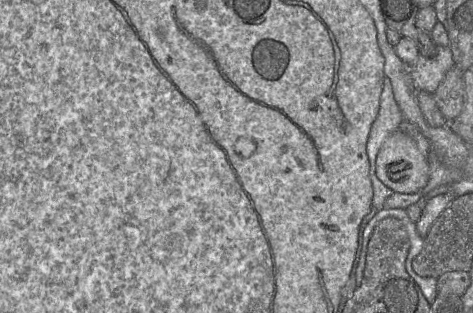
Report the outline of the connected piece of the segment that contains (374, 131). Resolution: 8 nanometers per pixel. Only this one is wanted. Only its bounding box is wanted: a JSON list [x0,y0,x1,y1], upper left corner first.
[366,76,404,177]

